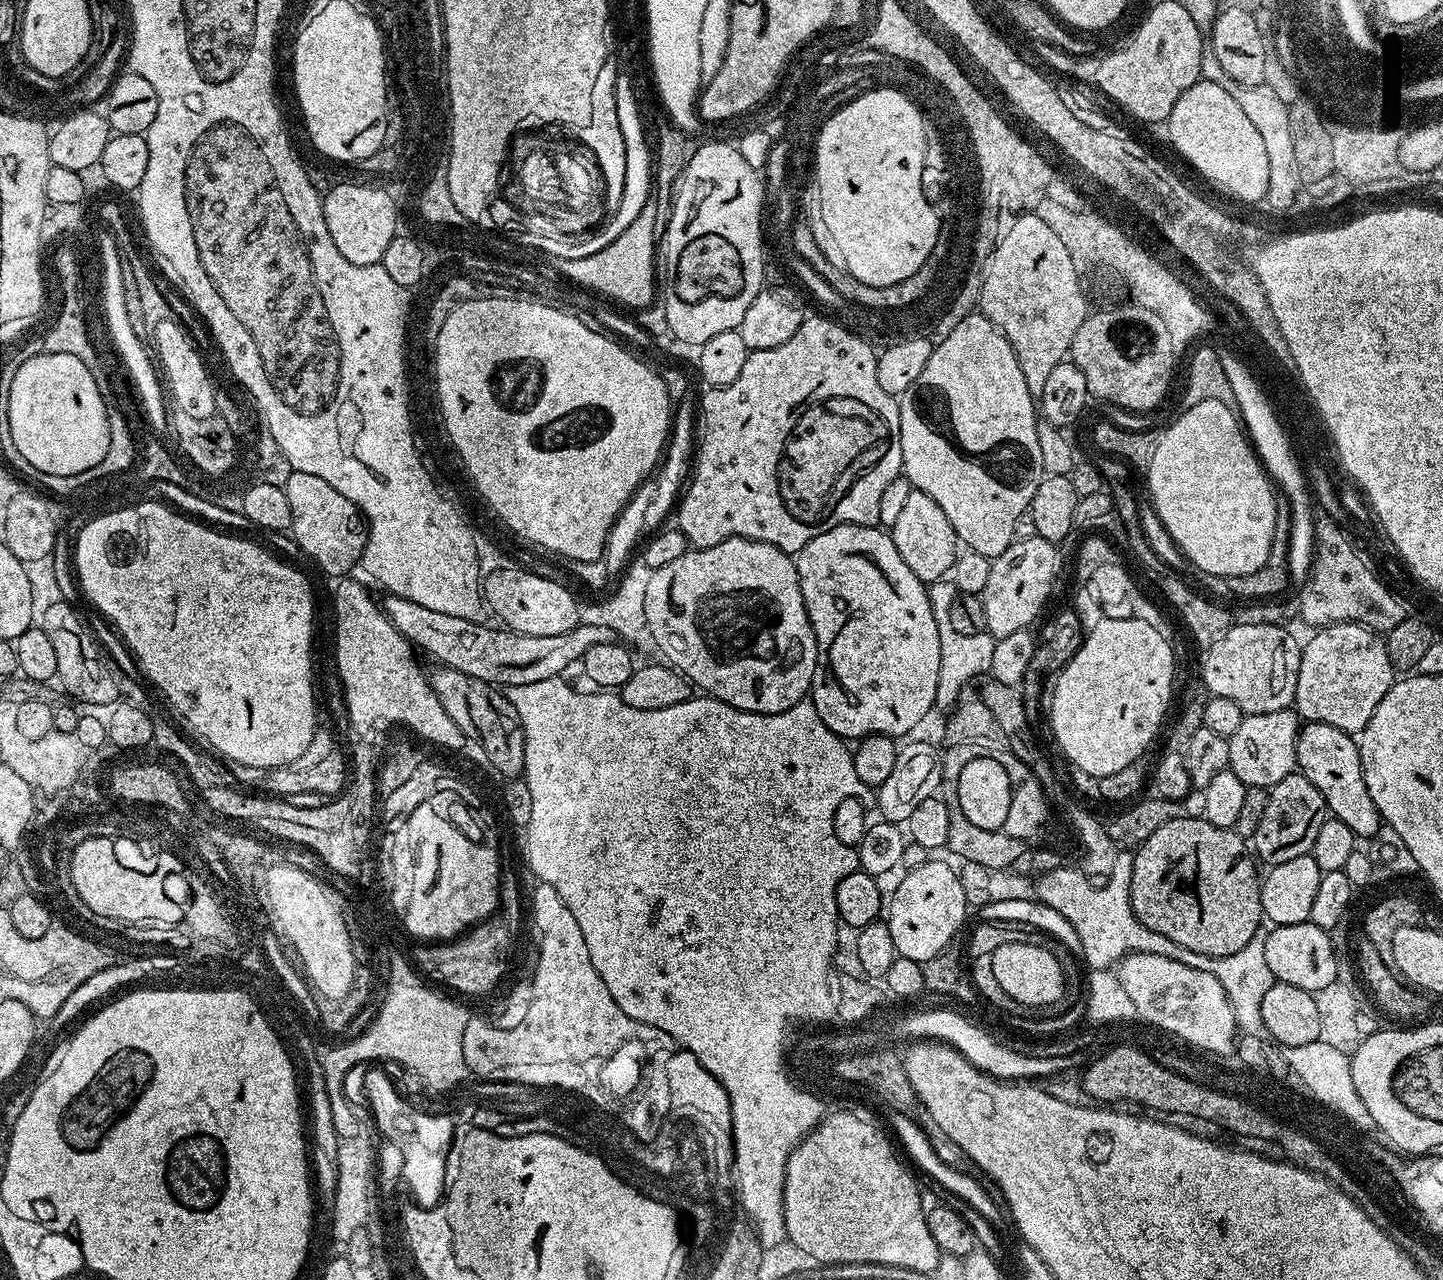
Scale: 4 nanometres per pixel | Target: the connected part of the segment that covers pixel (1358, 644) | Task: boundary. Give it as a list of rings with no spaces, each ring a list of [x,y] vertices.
[[[1330,624],[1313,632],[1300,654],[1295,711],[1305,721],[1358,734],[1374,718],[1378,702],[1386,698],[1394,683],[1385,637],[1361,624]]]

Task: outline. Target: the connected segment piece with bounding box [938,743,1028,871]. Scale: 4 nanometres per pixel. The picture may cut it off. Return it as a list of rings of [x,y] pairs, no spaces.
[[[960,743],[947,747],[941,755],[941,781],[938,789],[940,798],[946,802],[950,810],[949,833],[947,834],[947,842],[945,847],[947,851],[951,851],[958,856],[962,862],[975,862],[978,866],[986,866],[992,871],[1005,871],[1011,869],[1014,862],[1021,854],[1027,852],[1028,848],[1025,841],[1014,839],[1007,831],[996,829],[994,831],[982,830],[980,826],[975,826],[960,808],[958,802],[958,778],[961,777],[962,769],[969,763],[968,752],[972,752],[972,748],[968,748],[966,743]]]

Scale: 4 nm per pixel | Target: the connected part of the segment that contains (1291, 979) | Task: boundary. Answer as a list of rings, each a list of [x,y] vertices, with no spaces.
[[[1311,922],[1278,924],[1272,933],[1264,936],[1266,966],[1270,966],[1273,981],[1298,986],[1298,990],[1315,993],[1337,983],[1336,952],[1332,949],[1333,937]]]

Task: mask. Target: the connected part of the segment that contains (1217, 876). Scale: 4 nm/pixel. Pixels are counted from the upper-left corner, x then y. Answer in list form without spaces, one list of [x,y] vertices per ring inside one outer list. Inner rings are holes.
[[[1179,816],[1177,820],[1166,822],[1166,826],[1158,826],[1158,830],[1154,830],[1154,834],[1150,834],[1150,838],[1146,838],[1146,842],[1135,849],[1132,857],[1132,877],[1130,878],[1132,909],[1138,922],[1142,922],[1142,926],[1154,930],[1154,934],[1162,934],[1162,938],[1170,938],[1170,942],[1178,942],[1178,946],[1182,946],[1186,950],[1194,950],[1194,954],[1202,954],[1203,956],[1238,954],[1238,950],[1242,950],[1242,946],[1246,946],[1246,942],[1250,942],[1250,938],[1254,938],[1261,931],[1260,920],[1265,919],[1262,898],[1260,897],[1262,876],[1259,871],[1256,873],[1255,863],[1257,864],[1257,861],[1254,859],[1249,845],[1233,829],[1214,826],[1209,820],[1203,818]]]

